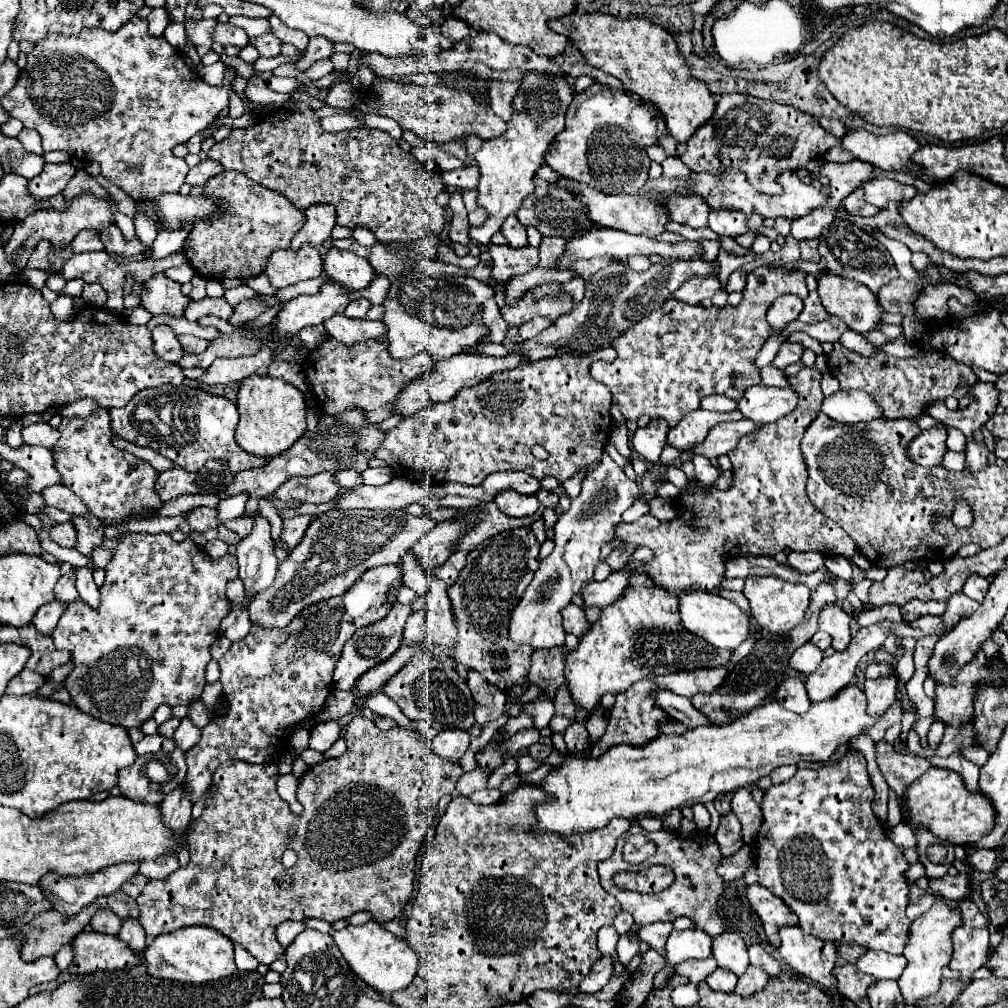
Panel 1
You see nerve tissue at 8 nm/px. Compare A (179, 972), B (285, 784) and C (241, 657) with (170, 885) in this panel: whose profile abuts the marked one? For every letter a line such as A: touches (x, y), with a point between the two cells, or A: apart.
A: touches (197, 925)
B: touches (278, 793)
C: touches (238, 760)

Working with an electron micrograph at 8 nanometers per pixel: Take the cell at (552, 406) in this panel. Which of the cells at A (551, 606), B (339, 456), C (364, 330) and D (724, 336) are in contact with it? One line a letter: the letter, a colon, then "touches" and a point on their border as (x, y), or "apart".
A: touches (598, 463)
B: touches (380, 444)
C: apart
D: touches (600, 381)

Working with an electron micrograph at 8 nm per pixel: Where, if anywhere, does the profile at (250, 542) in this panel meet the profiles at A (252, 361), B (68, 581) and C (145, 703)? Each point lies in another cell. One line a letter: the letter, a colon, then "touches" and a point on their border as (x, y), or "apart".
A: apart
B: apart
C: touches (237, 565)

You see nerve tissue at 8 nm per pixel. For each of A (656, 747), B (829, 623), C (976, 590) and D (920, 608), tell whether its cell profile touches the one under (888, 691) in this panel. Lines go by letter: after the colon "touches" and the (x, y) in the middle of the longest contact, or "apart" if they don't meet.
A: touches (866, 704)
B: apart
C: apart
D: apart

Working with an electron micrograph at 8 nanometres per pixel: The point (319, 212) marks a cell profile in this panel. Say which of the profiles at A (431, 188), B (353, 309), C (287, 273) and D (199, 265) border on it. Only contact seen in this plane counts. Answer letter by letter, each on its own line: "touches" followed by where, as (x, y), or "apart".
A: touches (324, 203)
B: apart
C: touches (302, 246)
D: touches (300, 229)

